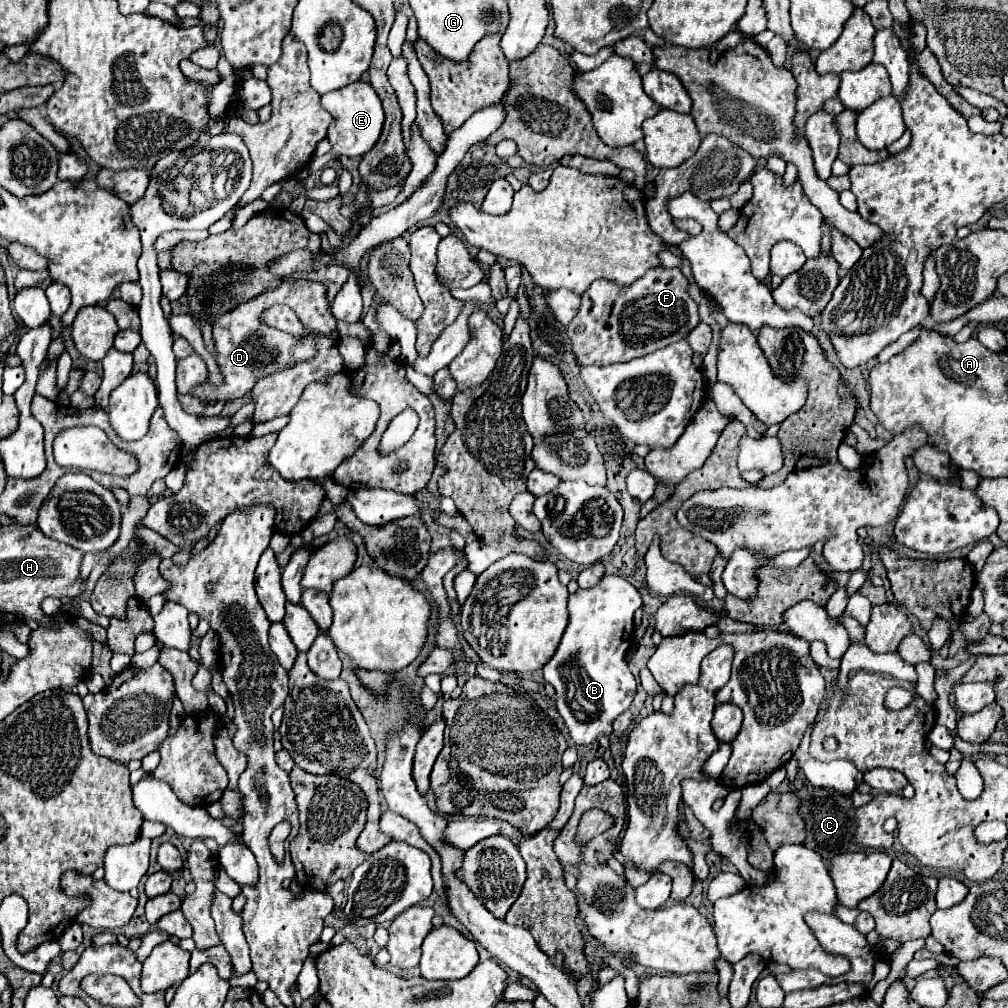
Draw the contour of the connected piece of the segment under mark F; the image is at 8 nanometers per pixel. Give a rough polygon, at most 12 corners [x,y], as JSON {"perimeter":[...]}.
{"perimeter":[[678,268],[596,280],[568,326],[582,366],[630,362],[700,322]]}

